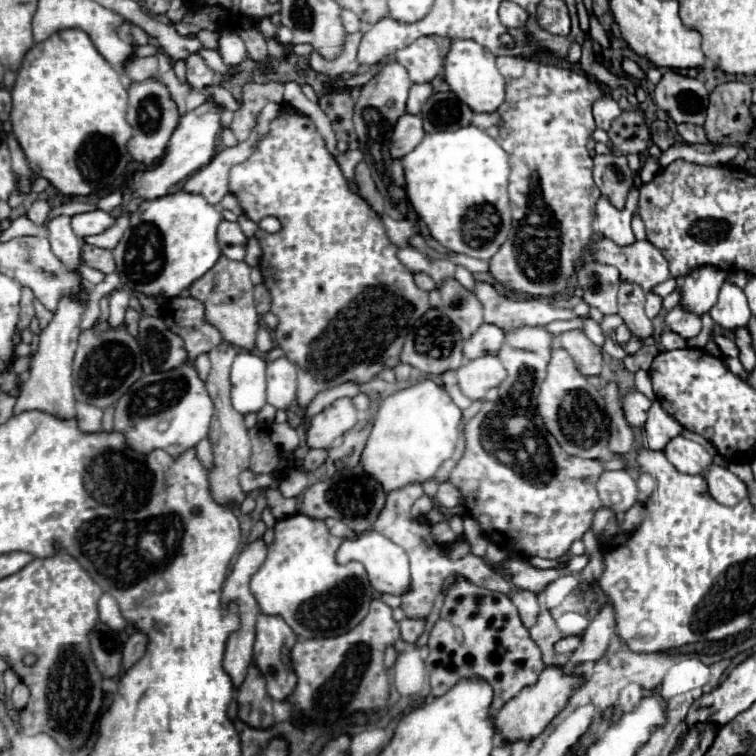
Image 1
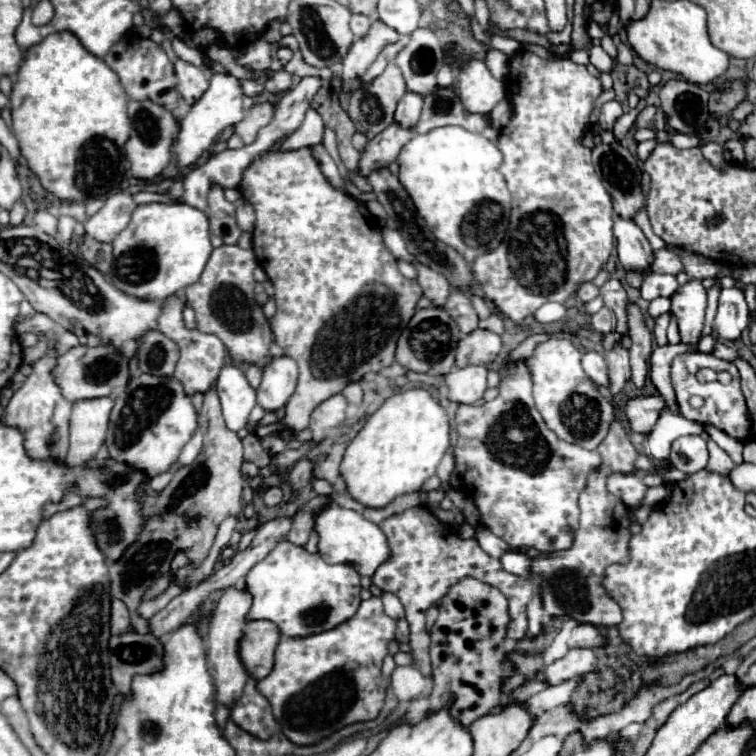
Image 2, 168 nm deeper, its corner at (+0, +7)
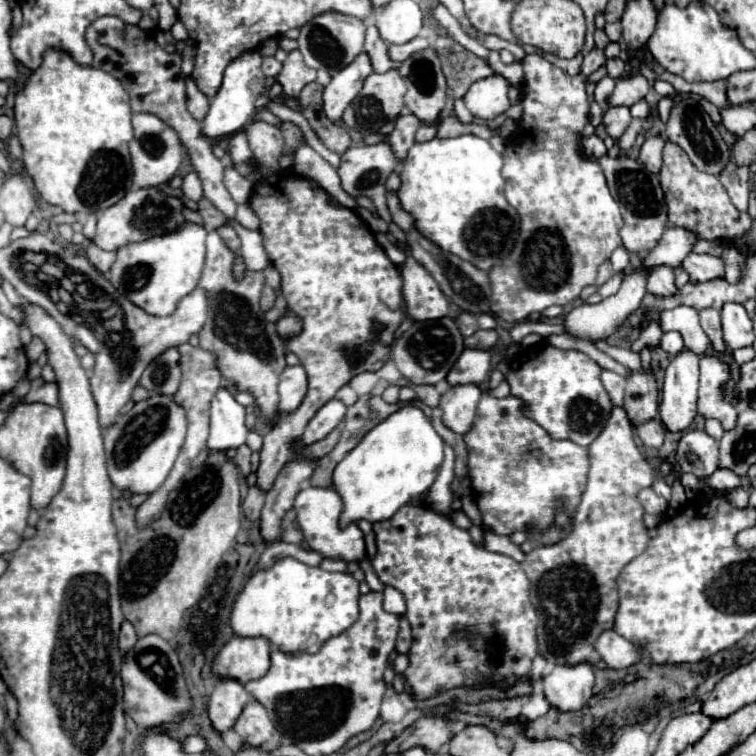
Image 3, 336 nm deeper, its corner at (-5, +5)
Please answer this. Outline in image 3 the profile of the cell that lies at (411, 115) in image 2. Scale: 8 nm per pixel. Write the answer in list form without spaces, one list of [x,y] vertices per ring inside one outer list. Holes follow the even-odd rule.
[[[399,115],[395,119],[395,129],[389,135],[389,145],[395,151],[399,161],[403,161],[403,157],[415,143],[415,133],[417,133],[419,125],[421,125],[421,121],[415,115]]]

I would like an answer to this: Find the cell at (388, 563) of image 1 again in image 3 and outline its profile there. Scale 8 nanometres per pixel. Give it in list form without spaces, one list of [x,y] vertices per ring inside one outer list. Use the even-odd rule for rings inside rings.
[[[305,487],[297,497],[295,497],[295,511],[297,511],[297,523],[303,531],[303,537],[307,545],[321,553],[323,557],[331,559],[341,559],[345,563],[359,563],[367,557],[367,547],[365,547],[365,535],[357,527],[357,523],[349,523],[345,529],[339,525],[339,517],[343,511],[343,501],[333,489],[323,489],[323,487]]]

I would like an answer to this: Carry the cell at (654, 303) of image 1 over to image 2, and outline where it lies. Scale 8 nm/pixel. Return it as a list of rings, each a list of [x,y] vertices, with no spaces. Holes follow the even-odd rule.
[[[652,273],[644,279],[640,291],[642,297],[652,301],[656,297],[672,297],[678,291],[678,281],[674,275],[660,275],[660,273]]]

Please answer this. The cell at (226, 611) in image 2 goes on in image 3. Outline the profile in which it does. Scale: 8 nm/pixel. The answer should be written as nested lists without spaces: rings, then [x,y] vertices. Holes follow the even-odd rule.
[[[219,679],[209,699],[209,717],[219,733],[229,731],[243,707],[251,701],[245,685],[237,679]]]

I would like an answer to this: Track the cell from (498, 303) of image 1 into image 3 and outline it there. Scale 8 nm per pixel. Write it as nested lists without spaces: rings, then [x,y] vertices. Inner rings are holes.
[[[479,329],[471,337],[465,339],[467,347],[479,347],[479,349],[489,349],[497,343],[497,331],[495,329]]]

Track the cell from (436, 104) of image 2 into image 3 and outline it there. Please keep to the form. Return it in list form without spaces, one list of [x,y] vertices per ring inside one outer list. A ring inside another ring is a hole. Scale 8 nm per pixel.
[[[439,119],[423,123],[423,125],[419,127],[419,131],[417,131],[415,139],[417,139],[417,141],[429,141],[429,139],[433,139],[433,137],[437,135],[437,129],[439,129],[439,123],[441,123]]]

